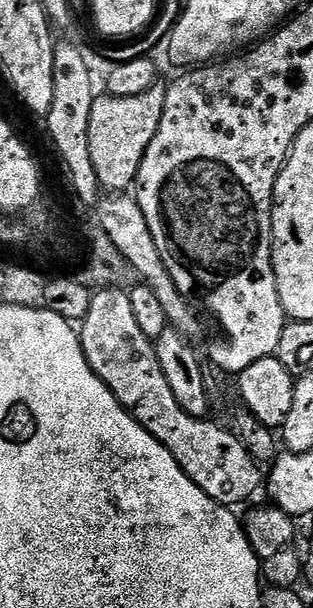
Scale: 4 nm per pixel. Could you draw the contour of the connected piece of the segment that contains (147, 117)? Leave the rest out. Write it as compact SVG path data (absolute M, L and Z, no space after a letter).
M157 83L142 91L142 95L97 96L94 107L90 107L90 160L94 163L94 175L98 175L101 190L120 195L131 190L136 183L138 167L150 147L150 139L162 123L162 111L166 107L167 88Z

